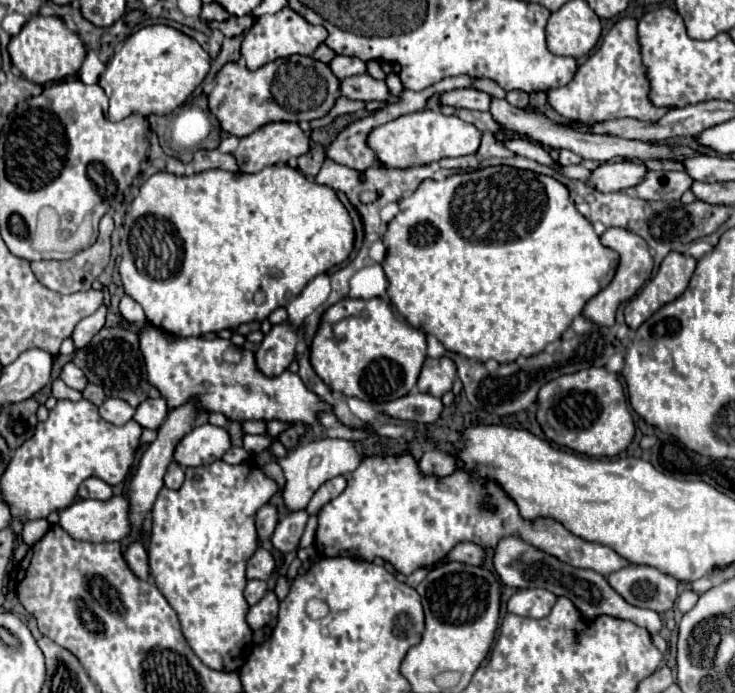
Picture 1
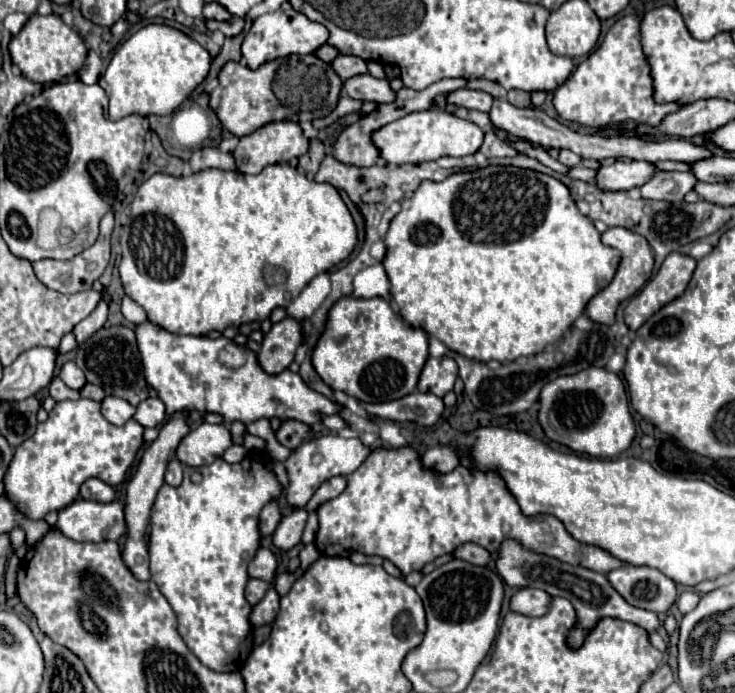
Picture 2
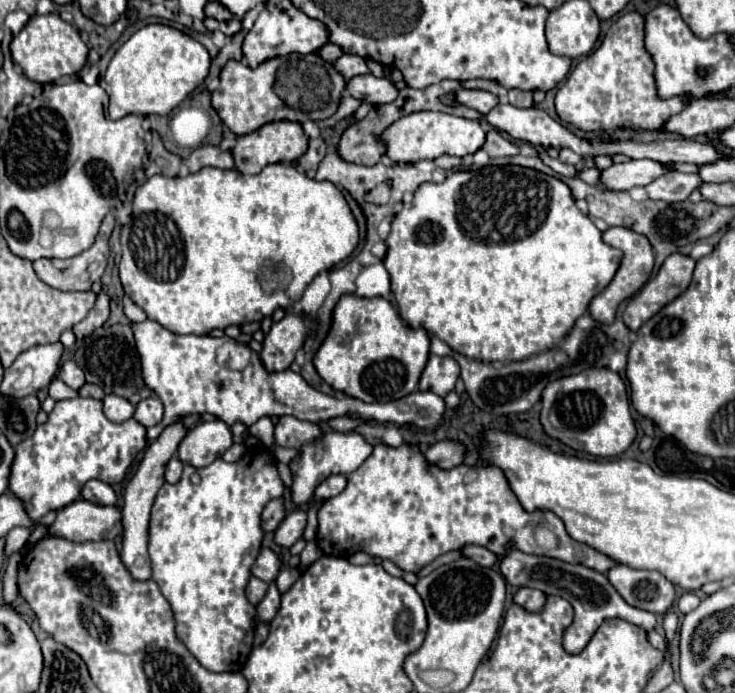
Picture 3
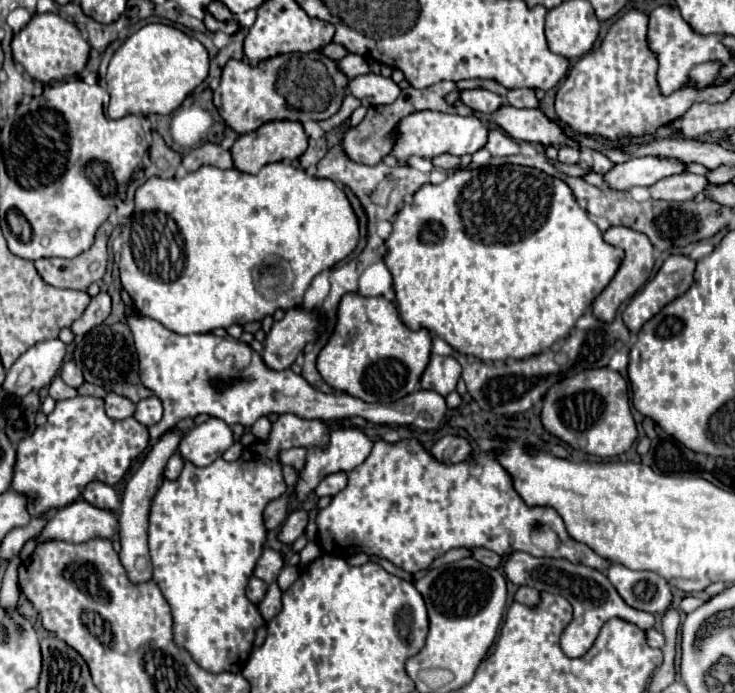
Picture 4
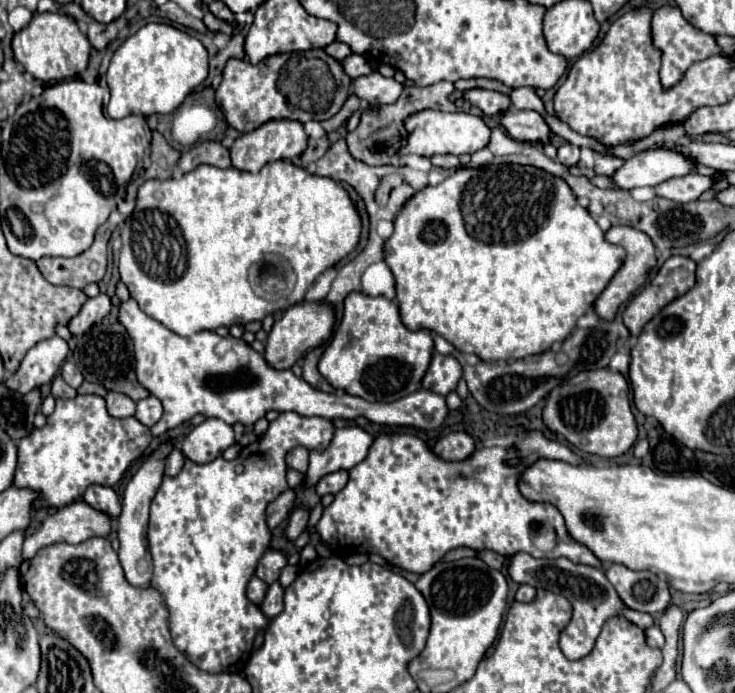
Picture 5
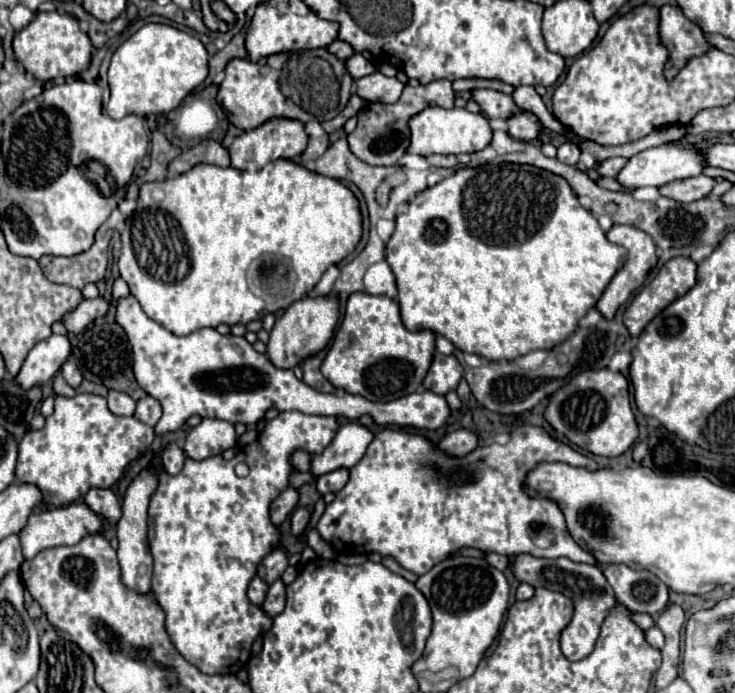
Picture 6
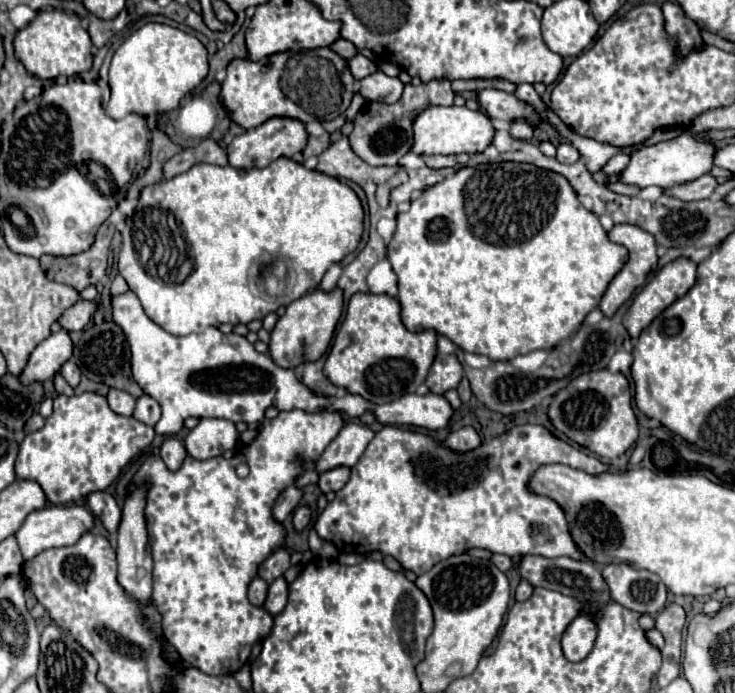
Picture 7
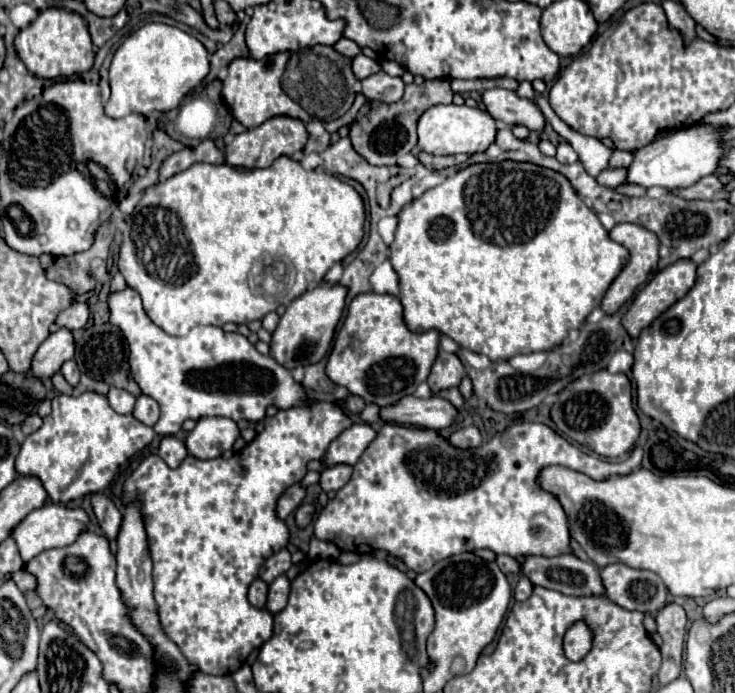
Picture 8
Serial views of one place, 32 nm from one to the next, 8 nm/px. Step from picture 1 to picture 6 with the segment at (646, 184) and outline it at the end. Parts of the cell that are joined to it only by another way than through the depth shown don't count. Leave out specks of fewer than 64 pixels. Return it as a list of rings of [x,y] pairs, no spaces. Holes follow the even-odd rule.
[[[696,176],[692,180],[680,180],[676,184],[666,184],[660,188],[662,196],[674,198],[678,202],[692,202],[706,198],[714,188],[714,178],[710,176]]]

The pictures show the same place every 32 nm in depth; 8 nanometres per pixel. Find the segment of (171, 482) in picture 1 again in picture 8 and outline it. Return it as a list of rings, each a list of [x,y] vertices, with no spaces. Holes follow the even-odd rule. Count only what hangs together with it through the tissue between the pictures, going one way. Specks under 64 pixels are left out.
[[[164,436],[158,448],[158,456],[170,466],[170,468],[178,468],[178,464],[188,456],[188,450],[184,446],[182,440],[174,438],[174,436]]]

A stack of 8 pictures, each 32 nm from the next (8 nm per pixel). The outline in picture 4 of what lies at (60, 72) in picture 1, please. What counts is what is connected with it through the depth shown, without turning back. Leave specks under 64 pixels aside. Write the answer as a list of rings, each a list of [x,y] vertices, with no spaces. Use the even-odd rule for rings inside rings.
[[[34,14],[32,20],[12,38],[12,54],[24,70],[40,82],[62,80],[66,76],[76,76],[84,70],[90,54],[90,44],[82,38],[74,22],[62,18],[60,14]]]

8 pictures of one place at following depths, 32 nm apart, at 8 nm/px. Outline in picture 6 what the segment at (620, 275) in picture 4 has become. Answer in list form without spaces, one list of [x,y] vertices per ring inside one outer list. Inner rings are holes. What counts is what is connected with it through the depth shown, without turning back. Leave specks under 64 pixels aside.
[[[614,224],[612,230],[610,230],[606,236],[608,236],[610,242],[620,244],[620,246],[624,246],[624,248],[628,250],[628,260],[626,260],[626,264],[624,264],[624,266],[618,270],[618,274],[612,278],[612,282],[608,284],[608,288],[604,290],[604,294],[602,294],[602,298],[598,300],[598,306],[596,306],[596,308],[602,312],[602,316],[610,320],[610,318],[614,318],[616,310],[636,292],[636,288],[640,288],[640,286],[646,282],[646,278],[648,278],[650,270],[654,268],[654,264],[658,262],[658,258],[656,258],[656,244],[654,244],[654,240],[652,240],[646,232],[642,232],[640,228],[626,226],[626,224]]]

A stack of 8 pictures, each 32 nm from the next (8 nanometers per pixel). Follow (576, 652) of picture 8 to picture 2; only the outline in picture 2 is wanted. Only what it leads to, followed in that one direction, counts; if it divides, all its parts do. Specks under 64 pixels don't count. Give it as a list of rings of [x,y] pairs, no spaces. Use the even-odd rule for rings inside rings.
[[[506,540],[502,544],[500,554],[496,558],[496,566],[498,566],[498,572],[508,586],[540,588],[552,596],[562,596],[562,598],[572,602],[572,606],[576,610],[576,624],[568,632],[568,638],[566,638],[566,644],[572,650],[578,650],[584,644],[590,630],[602,618],[620,618],[620,620],[626,620],[626,622],[632,622],[632,624],[644,628],[646,632],[654,632],[660,626],[658,616],[654,612],[648,612],[642,608],[632,608],[626,600],[620,600],[620,594],[612,588],[612,584],[608,584],[608,578],[604,574],[598,574],[598,572],[588,570],[584,566],[572,566],[572,564],[560,562],[560,560],[544,556],[544,554],[522,550],[516,544],[516,540]]]

